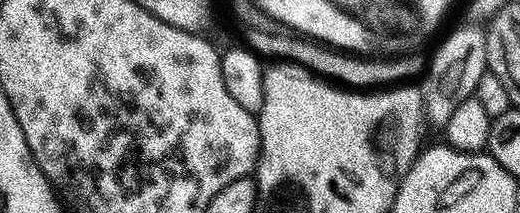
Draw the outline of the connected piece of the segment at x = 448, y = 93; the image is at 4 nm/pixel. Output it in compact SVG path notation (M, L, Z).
M460 24L429 58L425 70L427 86L423 90L423 113L428 127L445 128L453 111L467 98L472 97L477 88L477 80L481 80L487 69L487 35L483 26Z

